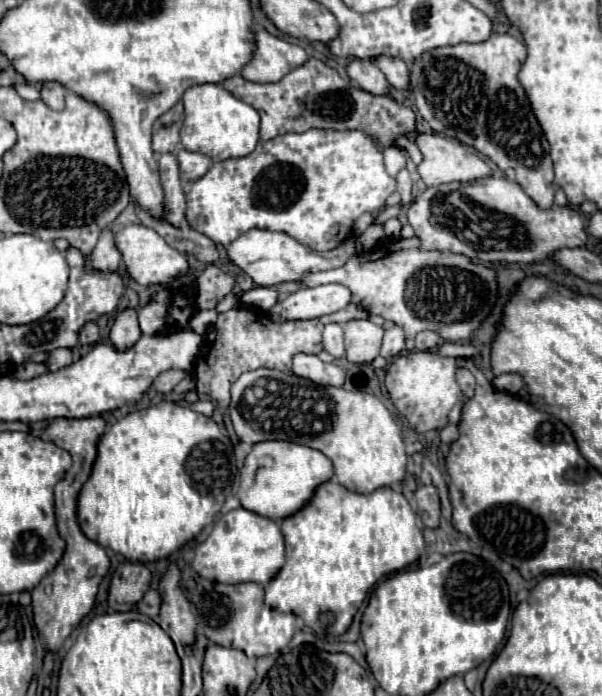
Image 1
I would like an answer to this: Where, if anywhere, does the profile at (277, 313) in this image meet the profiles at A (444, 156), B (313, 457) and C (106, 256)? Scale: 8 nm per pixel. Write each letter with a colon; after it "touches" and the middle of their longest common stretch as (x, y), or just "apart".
A: apart
B: apart
C: apart

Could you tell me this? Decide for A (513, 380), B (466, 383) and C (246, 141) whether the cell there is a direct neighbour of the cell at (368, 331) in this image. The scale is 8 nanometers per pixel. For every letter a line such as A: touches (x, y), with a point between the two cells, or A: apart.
A: apart
B: apart
C: apart

